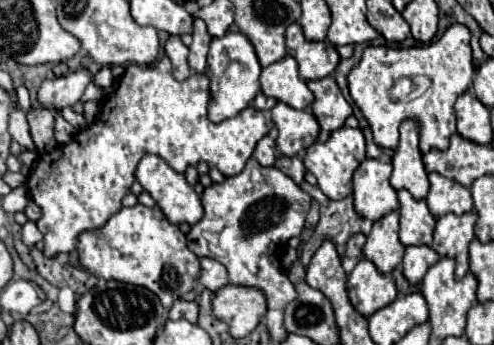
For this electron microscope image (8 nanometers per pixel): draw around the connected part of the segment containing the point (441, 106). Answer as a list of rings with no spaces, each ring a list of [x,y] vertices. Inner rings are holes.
[[[451,25],[445,35],[433,43],[425,43],[425,45],[415,45],[409,49],[399,49],[399,47],[389,47],[389,45],[381,45],[381,47],[373,47],[369,45],[363,51],[363,57],[359,61],[357,67],[351,69],[351,73],[347,75],[347,83],[349,83],[349,93],[353,103],[361,109],[361,113],[365,115],[365,119],[371,125],[373,131],[373,139],[379,147],[383,149],[395,149],[399,143],[399,125],[405,119],[415,119],[419,123],[419,149],[421,153],[427,153],[431,149],[439,149],[445,151],[449,147],[449,137],[455,133],[455,113],[453,113],[453,105],[457,101],[457,97],[461,93],[465,93],[471,83],[473,83],[473,57],[471,57],[471,47],[469,47],[469,31],[463,25]],[[413,77],[427,77],[431,81],[431,85],[427,87],[425,95],[409,99],[409,93],[415,89],[415,81]]]

